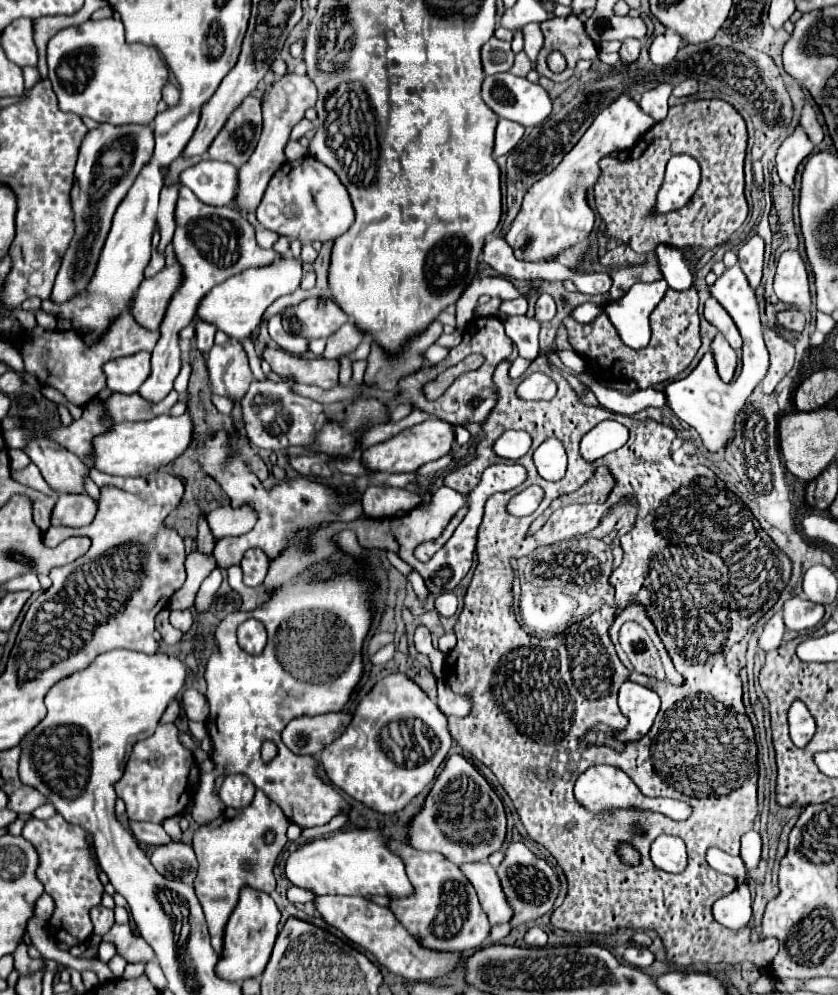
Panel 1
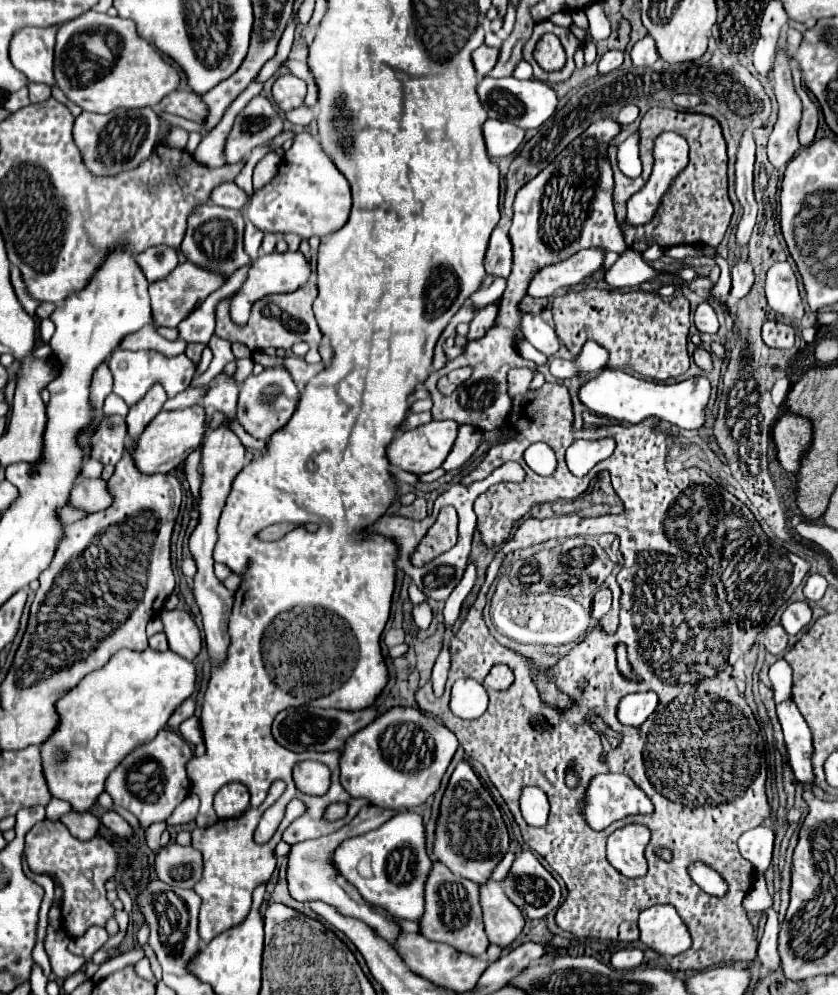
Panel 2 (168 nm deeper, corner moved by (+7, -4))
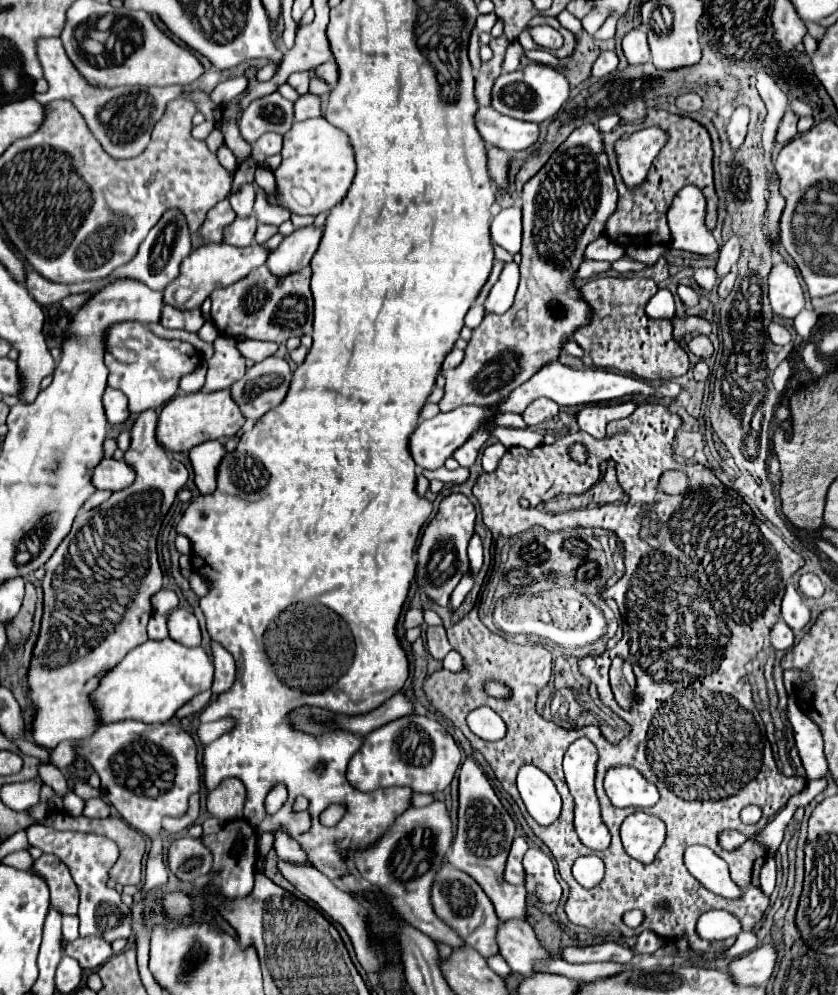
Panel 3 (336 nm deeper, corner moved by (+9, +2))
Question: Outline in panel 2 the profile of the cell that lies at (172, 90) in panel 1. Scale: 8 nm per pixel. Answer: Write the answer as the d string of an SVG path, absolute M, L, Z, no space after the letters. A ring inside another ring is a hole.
M174 90L166 98L160 100L158 110L178 114L192 122L202 124L208 118L208 106L204 104L202 96L192 90Z

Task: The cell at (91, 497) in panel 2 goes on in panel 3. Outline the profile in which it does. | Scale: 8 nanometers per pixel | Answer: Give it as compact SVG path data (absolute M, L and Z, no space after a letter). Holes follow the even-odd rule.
M102 460L92 472L92 486L98 490L118 492L134 482L134 470L124 460Z

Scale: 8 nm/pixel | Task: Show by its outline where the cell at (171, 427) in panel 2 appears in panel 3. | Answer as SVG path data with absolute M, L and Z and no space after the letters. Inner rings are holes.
M230 390L208 392L208 394L196 392L196 394L176 396L162 408L156 426L156 440L168 452L188 452L202 442L234 436L242 428L242 424L244 416L240 414L236 402L230 398Z

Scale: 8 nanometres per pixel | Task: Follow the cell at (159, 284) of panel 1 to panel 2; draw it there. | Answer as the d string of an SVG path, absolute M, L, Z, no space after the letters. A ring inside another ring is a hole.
M180 262L162 282L150 284L150 298L152 298L152 310L154 320L160 326L176 328L194 308L198 308L214 290L218 290L228 278L224 274L212 272L208 268L196 266L194 262Z

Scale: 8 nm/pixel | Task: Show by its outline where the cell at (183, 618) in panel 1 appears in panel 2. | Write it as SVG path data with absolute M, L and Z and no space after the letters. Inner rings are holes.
M166 610L162 612L162 622L170 650L184 656L186 660L194 660L196 654L200 652L202 638L190 614L184 610Z

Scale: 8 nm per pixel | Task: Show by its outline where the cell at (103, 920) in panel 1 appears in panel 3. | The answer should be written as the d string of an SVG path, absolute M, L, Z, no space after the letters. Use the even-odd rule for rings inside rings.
M80 936L68 942L64 952L66 956L76 958L84 970L96 970L112 956L110 944L106 940L100 940L100 936Z

